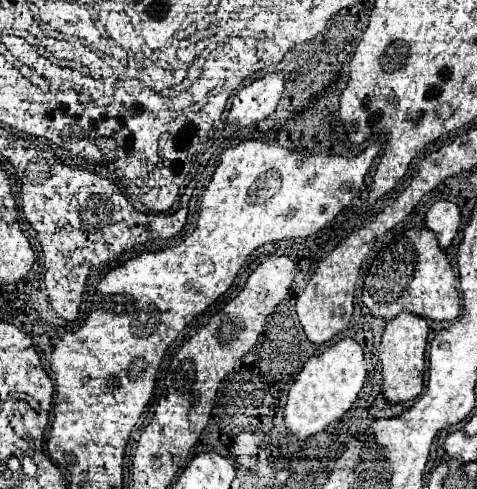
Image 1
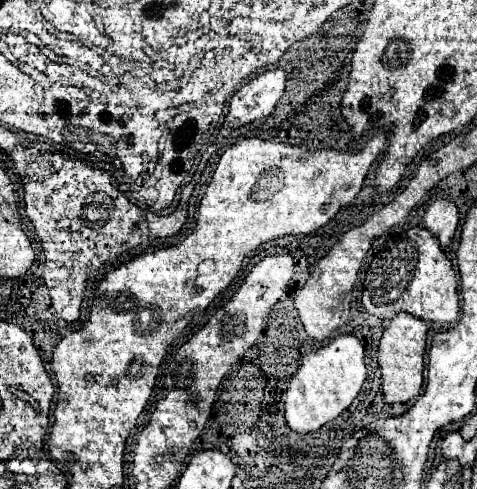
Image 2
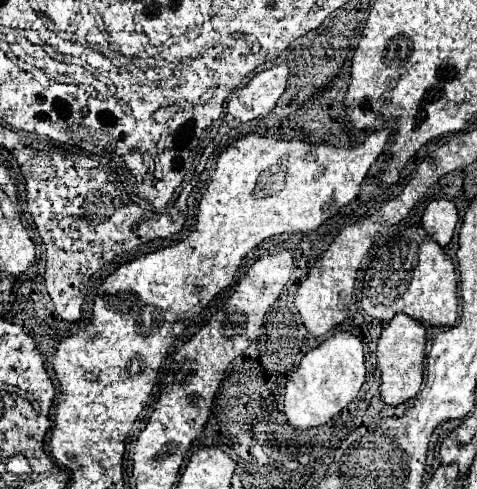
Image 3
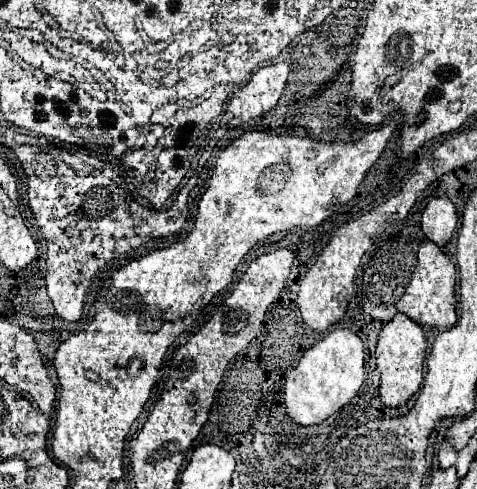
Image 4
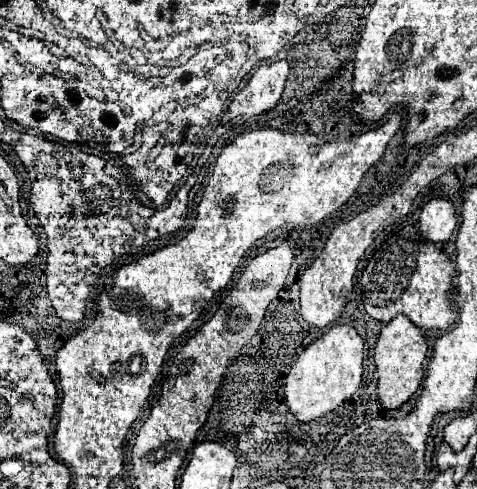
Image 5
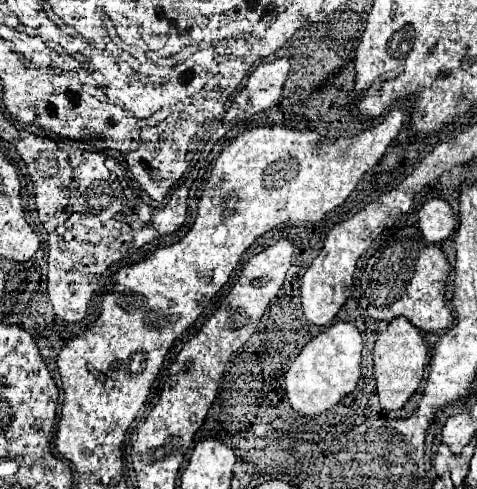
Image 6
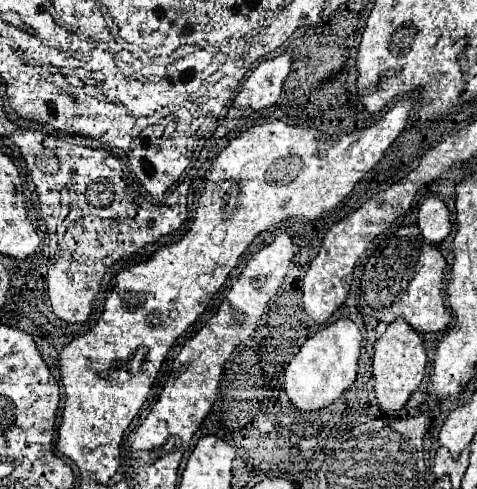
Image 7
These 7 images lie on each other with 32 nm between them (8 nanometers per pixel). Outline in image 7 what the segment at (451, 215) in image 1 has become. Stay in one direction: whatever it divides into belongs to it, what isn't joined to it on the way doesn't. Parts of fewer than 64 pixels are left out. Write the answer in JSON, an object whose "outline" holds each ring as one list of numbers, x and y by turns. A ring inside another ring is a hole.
{"outline":[[432,196,420,204,418,228,420,228,422,236,432,244,442,242,450,234,450,230,452,230,450,214,448,214,446,204,440,198]]}

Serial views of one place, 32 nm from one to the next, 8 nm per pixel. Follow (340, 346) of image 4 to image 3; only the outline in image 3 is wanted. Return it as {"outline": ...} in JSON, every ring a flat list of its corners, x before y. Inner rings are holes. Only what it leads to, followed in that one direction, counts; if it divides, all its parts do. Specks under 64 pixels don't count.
{"outline":[[336,330,330,338,308,350,284,386,284,414,298,430,316,428,346,408,358,384,364,384,364,350,360,338,348,330]]}

